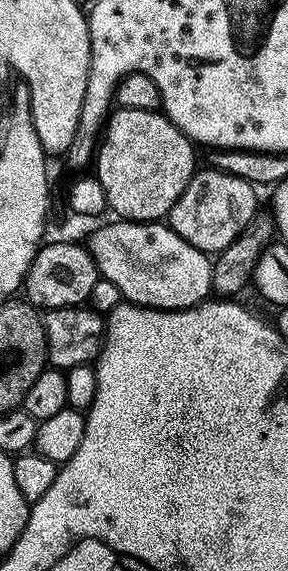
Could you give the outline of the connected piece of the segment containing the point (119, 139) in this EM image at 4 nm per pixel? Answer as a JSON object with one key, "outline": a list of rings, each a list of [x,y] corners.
{"outline":[[[114,110],[103,128],[95,152],[95,177],[103,185],[103,193],[107,193],[109,211],[117,214],[114,216],[118,220],[131,223],[159,223],[168,220],[176,203],[183,197],[199,171],[196,150],[198,148],[193,140],[188,139],[168,115],[161,111]]]}

